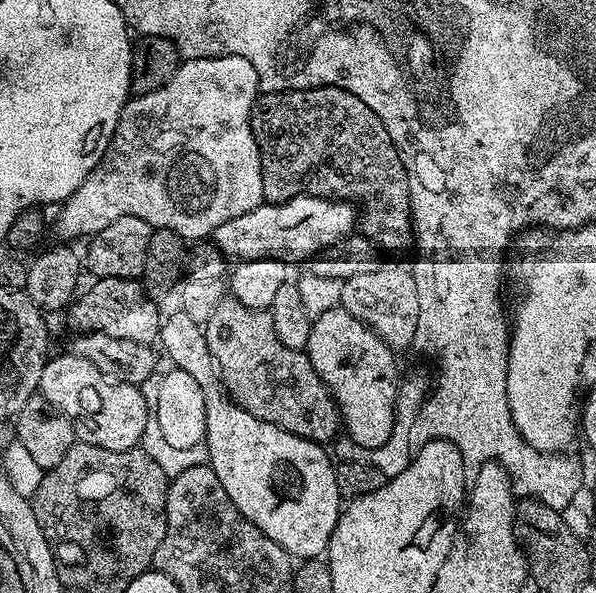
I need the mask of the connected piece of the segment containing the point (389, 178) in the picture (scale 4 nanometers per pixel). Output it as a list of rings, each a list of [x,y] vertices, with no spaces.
[[[318,85],[316,89],[289,89],[285,93],[263,93],[251,112],[251,130],[259,148],[264,202],[280,205],[294,197],[330,197],[349,201],[361,207],[357,225],[380,250],[411,249],[411,192],[407,172],[400,156],[385,131],[385,123],[344,89],[332,85]]]

